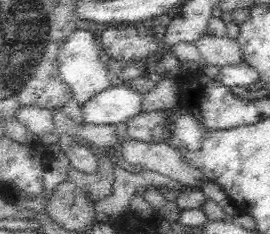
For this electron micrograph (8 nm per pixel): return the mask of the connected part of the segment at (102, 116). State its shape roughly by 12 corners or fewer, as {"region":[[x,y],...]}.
{"region":[[109,86],[81,105],[85,124],[115,125],[139,114],[142,93]]}

